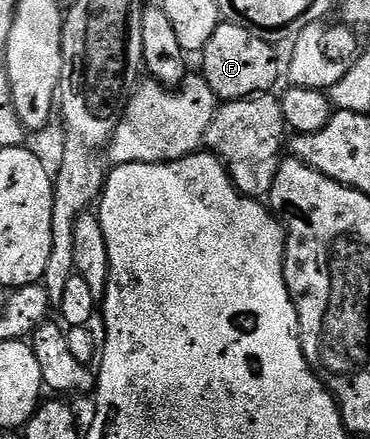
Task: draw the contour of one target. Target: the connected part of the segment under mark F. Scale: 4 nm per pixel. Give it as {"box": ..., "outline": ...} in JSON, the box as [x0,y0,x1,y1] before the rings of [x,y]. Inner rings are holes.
{"box":[201,21,281,100],"outline":[[[223,21],[203,46],[201,74],[220,100],[250,99],[270,92],[271,86],[281,79],[281,65],[279,69],[275,51],[276,48],[263,40],[260,34],[250,32],[241,25]]]}

